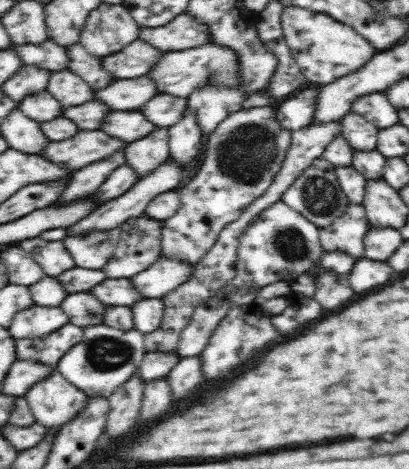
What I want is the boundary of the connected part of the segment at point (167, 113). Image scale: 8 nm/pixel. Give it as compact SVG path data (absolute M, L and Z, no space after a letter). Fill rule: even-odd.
M157 94L139 110L145 118L159 128L173 126L187 108L187 100L171 94Z

